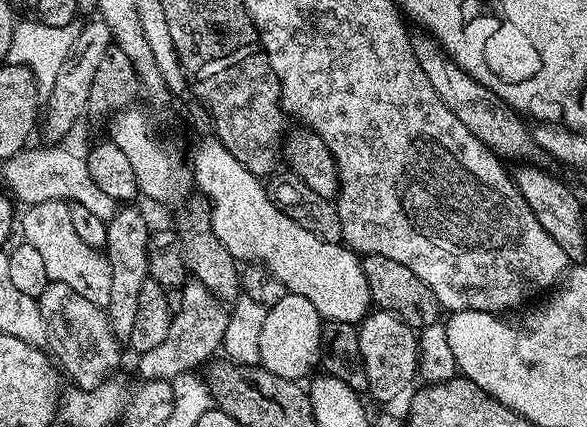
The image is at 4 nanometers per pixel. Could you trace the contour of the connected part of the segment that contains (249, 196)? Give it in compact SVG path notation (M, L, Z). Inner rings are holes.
M216 138L209 139L194 152L194 184L207 196L205 199L208 201L212 230L216 238L220 238L224 246L228 246L228 254L232 254L239 262L263 264L272 275L280 278L289 295L308 298L308 302L316 306L323 321L358 324L365 320L371 311L372 301L368 290L368 278L364 278L359 253L342 242L325 243L315 232L300 226L300 222L292 222L292 218L288 218L288 214L284 214L272 202L272 198L266 192L266 184L260 177L252 174L248 166L240 166L240 162L236 162L236 158L232 158L232 154L228 154L228 150Z

